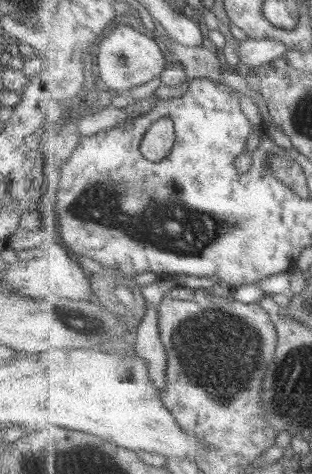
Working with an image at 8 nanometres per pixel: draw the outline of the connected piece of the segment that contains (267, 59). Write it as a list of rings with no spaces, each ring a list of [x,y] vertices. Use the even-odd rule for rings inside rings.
[[[253,38],[239,41],[237,48],[240,63],[251,65],[251,67],[268,65],[279,57],[285,56],[289,51],[289,47],[283,41]]]

